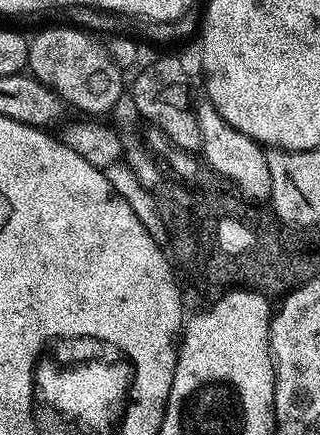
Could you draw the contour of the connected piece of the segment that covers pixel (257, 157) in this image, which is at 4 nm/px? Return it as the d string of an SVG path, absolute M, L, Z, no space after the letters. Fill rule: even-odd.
M196 102L193 107L197 119L197 129L201 131L201 159L223 179L228 179L233 186L239 187L238 194L251 201L266 200L271 194L269 181L269 163L264 148L245 133L233 129L221 113L211 103ZM248 195L248 196L247 196Z

